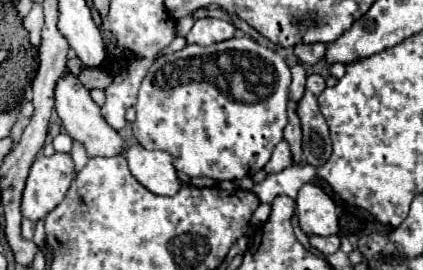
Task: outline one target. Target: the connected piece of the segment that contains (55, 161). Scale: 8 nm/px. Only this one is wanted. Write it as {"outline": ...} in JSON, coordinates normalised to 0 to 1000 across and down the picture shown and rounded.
{"outline":[[[128,567],[123,581],[95,574],[61,663],[52,715],[52,796],[76,826],[104,811],[161,715],[180,656],[165,567]]]}

